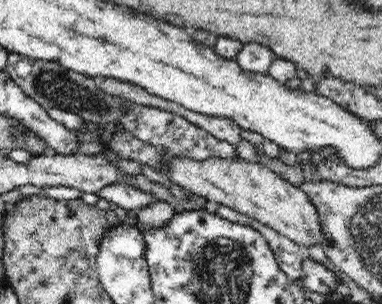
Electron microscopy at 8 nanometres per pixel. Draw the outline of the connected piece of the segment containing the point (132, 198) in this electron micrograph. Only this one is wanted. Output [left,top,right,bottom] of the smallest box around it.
[95,183,156,213]

